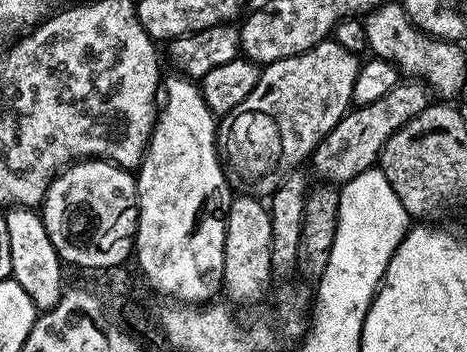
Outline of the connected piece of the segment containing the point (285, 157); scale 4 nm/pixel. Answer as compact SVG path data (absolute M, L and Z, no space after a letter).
M325 40L301 54L267 63L261 69L254 92L229 114L223 115L216 127L216 153L220 155L220 166L233 191L244 196L271 195L282 179L297 169L296 161L311 155L353 105L352 93L357 93L362 65L360 57L357 51L342 48L342 44L334 40Z

